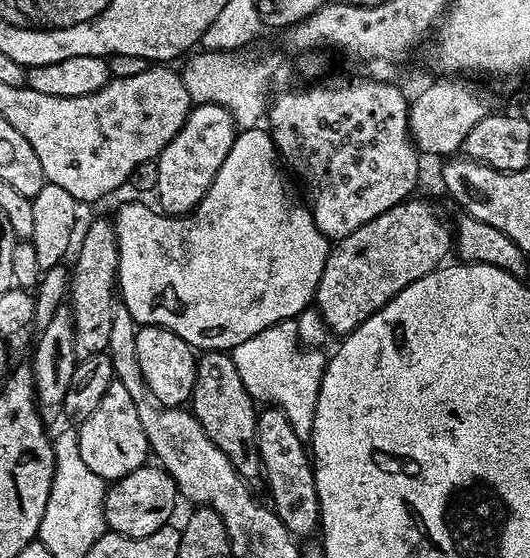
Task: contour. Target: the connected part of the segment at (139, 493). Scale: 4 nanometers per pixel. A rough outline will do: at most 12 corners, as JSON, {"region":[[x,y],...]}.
{"region":[[147,464],[115,478],[106,525],[152,536],[180,503],[167,470]]}

